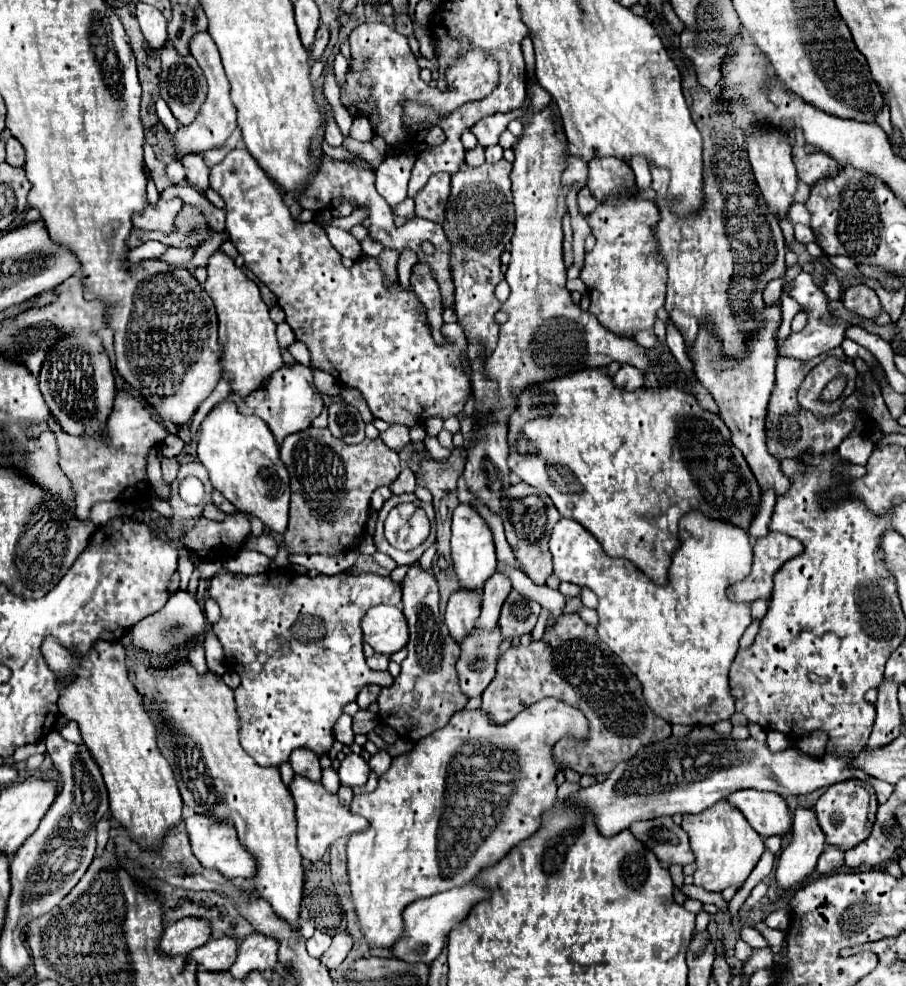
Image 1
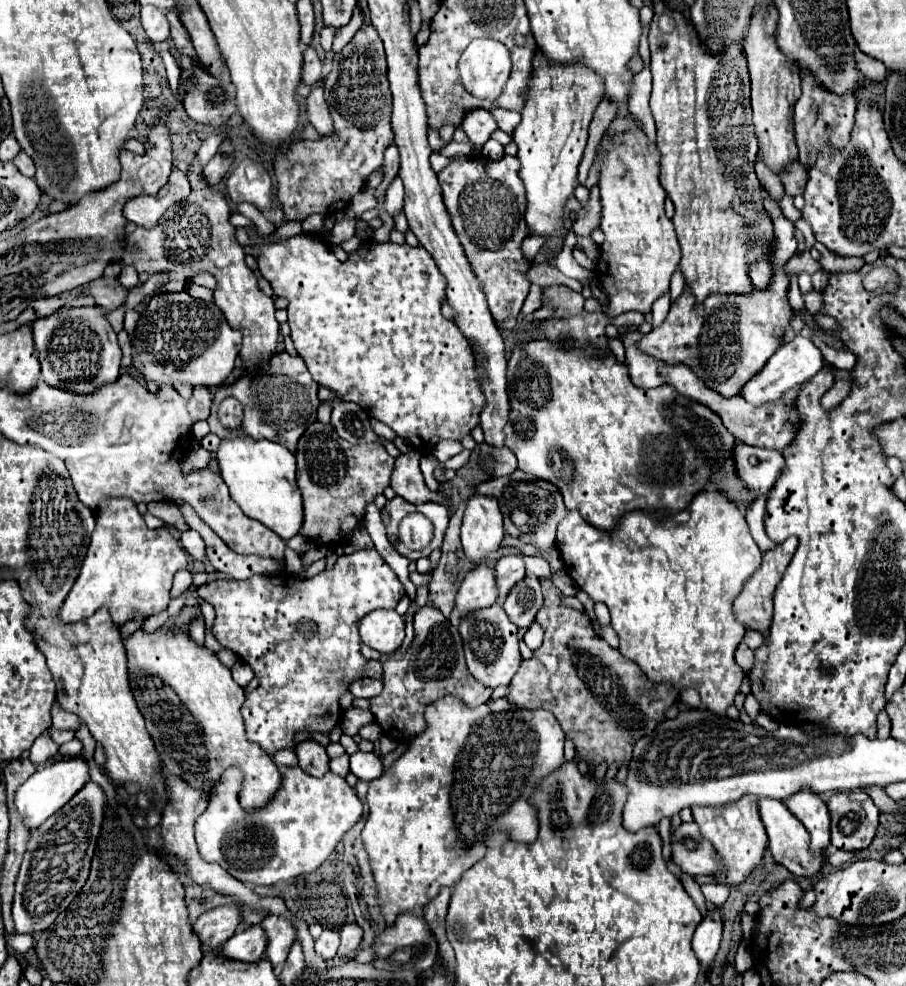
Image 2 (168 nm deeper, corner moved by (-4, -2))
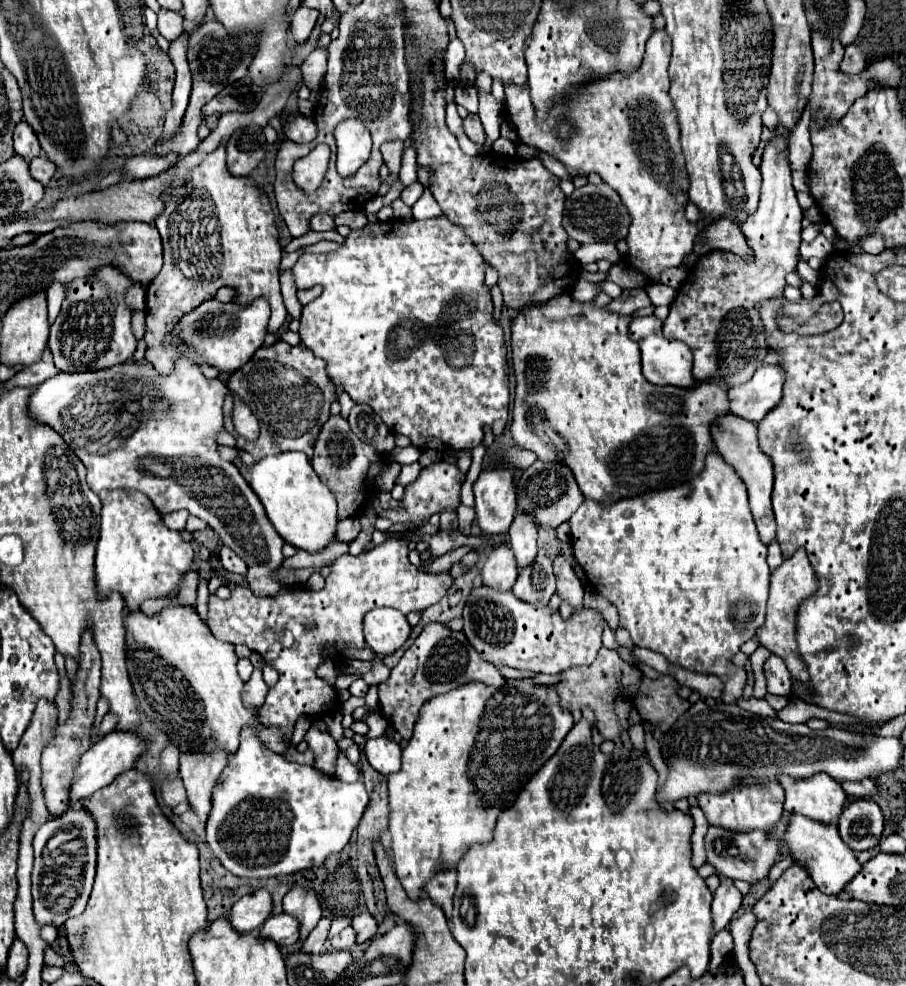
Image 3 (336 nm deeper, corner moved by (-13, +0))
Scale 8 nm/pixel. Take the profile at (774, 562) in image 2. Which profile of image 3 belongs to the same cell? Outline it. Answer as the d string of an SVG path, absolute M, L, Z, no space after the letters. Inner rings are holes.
M800 548L792 558L784 560L784 564L776 572L772 572L766 624L758 630L760 644L764 648L768 648L772 654L784 658L792 678L796 682L800 682L802 686L810 686L810 674L804 666L804 660L800 658L798 648L796 648L796 614L798 614L798 608L800 608L800 602L804 602L804 598L810 598L812 594L816 594L816 586L818 586L816 574L814 574L814 570L808 562L806 552Z

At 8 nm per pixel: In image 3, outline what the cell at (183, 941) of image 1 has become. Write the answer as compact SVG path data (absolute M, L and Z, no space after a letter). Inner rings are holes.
M264 888L240 898L232 906L230 922L238 932L250 932L260 928L272 914L272 894Z

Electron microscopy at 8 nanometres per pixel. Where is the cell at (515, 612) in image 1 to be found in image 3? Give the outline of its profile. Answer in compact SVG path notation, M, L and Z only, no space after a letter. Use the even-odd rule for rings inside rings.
M540 548L536 562L520 570L514 584L514 594L530 604L548 604L550 596L556 592L556 578L552 574L552 554L546 548Z

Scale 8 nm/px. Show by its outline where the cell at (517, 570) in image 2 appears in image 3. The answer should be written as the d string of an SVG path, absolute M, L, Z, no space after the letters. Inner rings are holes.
M516 514L510 530L510 548L516 554L518 560L518 568L524 568L528 564L534 562L536 558L536 550L538 550L538 526L536 522L532 522L532 518L528 518L528 514Z

